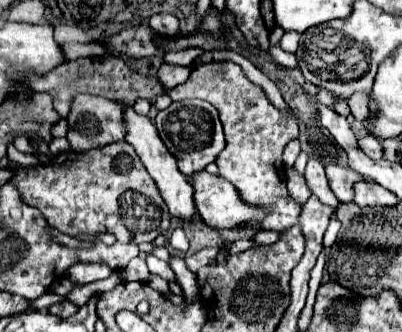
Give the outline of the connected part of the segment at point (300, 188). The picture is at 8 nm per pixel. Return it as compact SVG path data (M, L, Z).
M289 169L287 171L287 189L289 189L289 195L293 201L297 201L297 205L305 205L305 201L311 197L311 191L305 183L305 179L301 175L295 173L295 169Z

